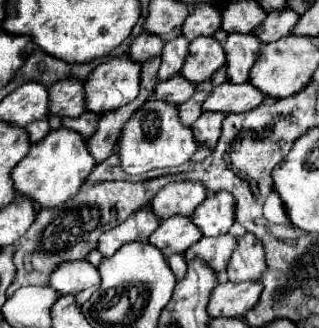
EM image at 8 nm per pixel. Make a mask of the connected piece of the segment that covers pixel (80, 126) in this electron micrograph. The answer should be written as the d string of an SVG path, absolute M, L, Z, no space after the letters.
M82 113L80 117L76 119L62 119L62 127L64 129L70 129L70 131L76 131L80 133L84 139L88 139L94 131L96 131L96 123L98 123L98 115L90 115L90 113Z

